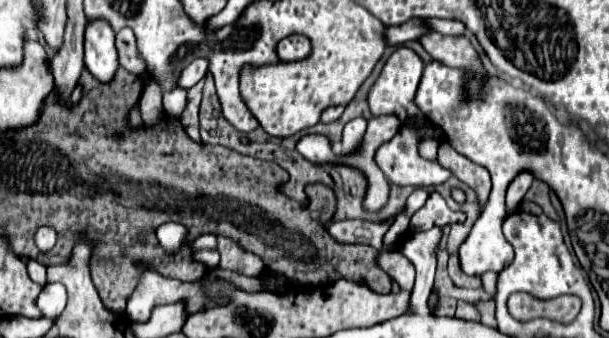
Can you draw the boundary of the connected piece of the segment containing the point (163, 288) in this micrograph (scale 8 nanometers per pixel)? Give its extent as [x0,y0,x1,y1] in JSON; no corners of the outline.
[126,268,208,322]

